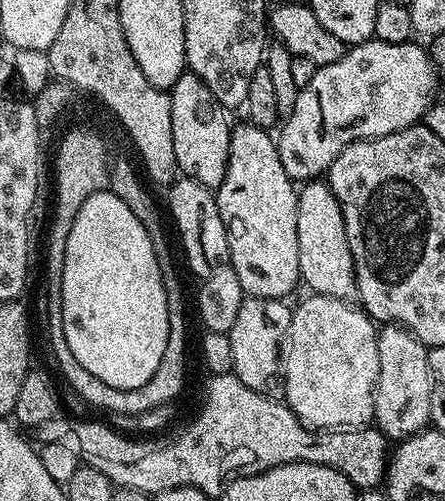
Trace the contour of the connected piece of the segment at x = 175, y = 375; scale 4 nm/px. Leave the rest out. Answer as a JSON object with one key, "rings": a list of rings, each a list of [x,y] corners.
{"rings":[[[62,339],[53,343],[54,358],[58,361],[58,366],[62,369],[62,374],[66,377],[66,382],[87,402],[90,406],[95,406],[98,410],[107,410],[110,414],[134,414],[134,416],[149,415],[151,411],[157,410],[159,406],[172,403],[174,397],[182,390],[182,385],[186,382],[186,366],[183,359],[172,359],[165,355],[160,360],[160,368],[156,368],[156,376],[148,380],[135,390],[121,390],[118,386],[104,384],[104,380],[96,380],[88,368],[80,365],[80,360],[72,354],[69,339]]]}

